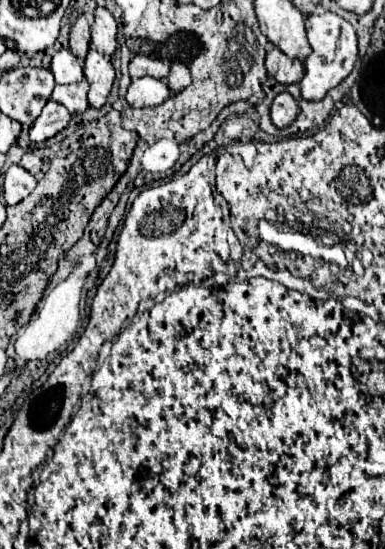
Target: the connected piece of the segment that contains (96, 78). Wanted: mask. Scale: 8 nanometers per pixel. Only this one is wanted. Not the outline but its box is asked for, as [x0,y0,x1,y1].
[84,49,114,109]

